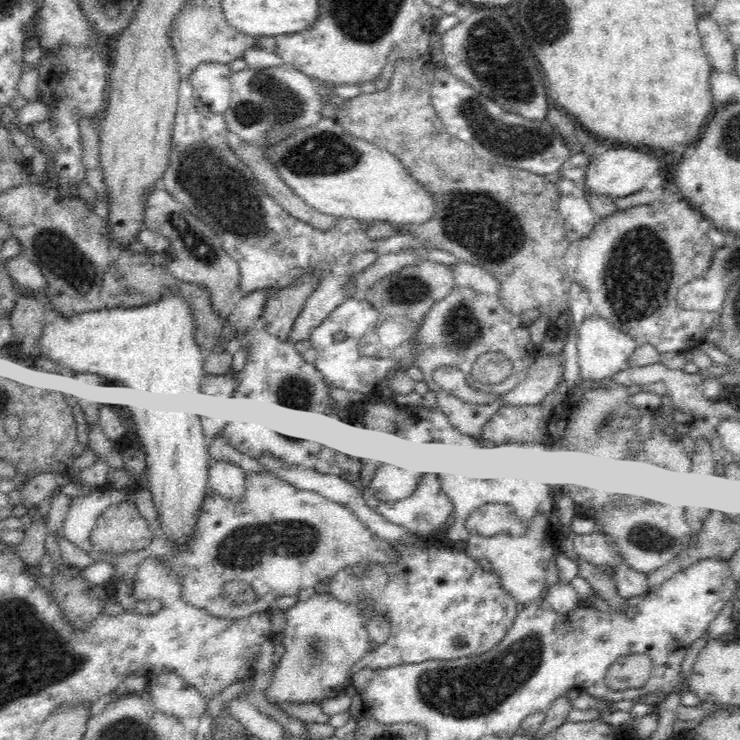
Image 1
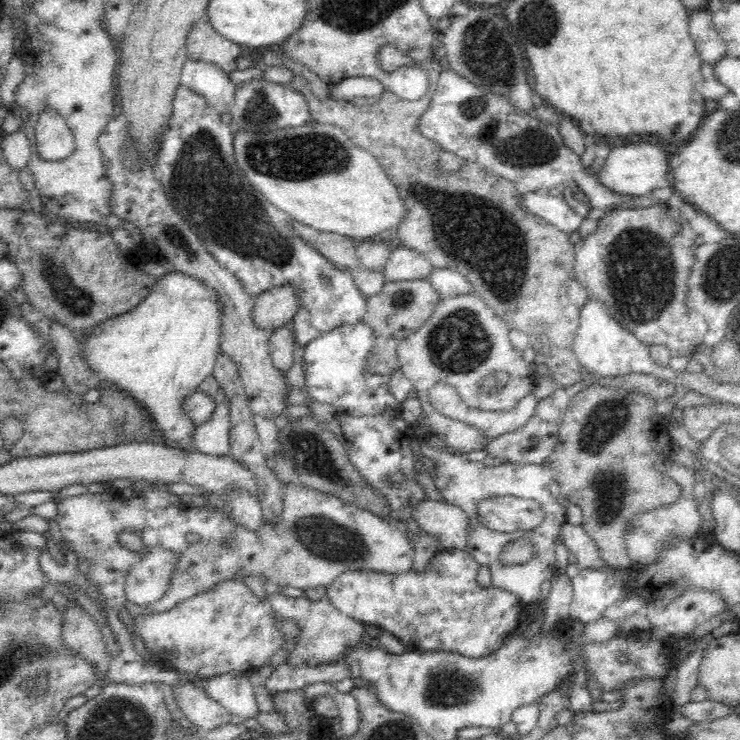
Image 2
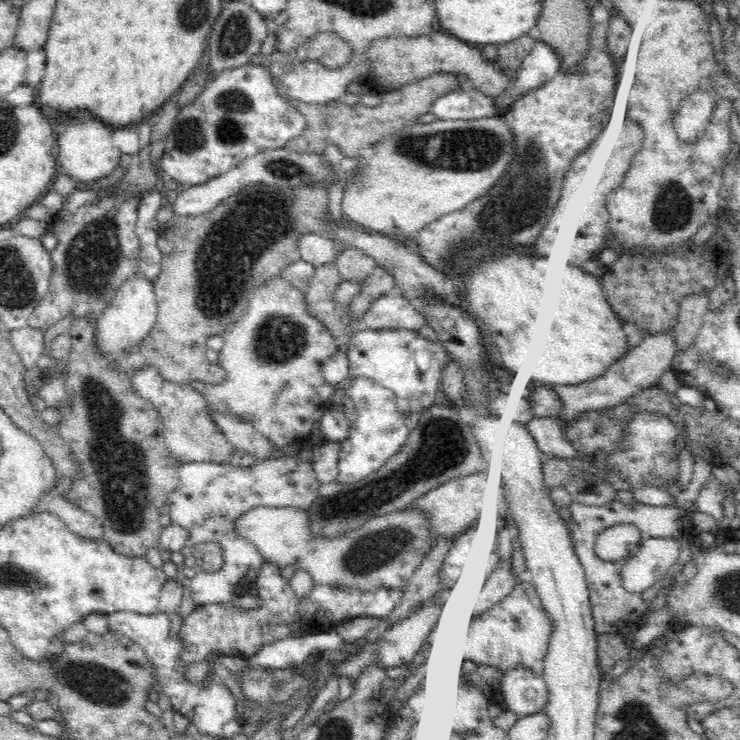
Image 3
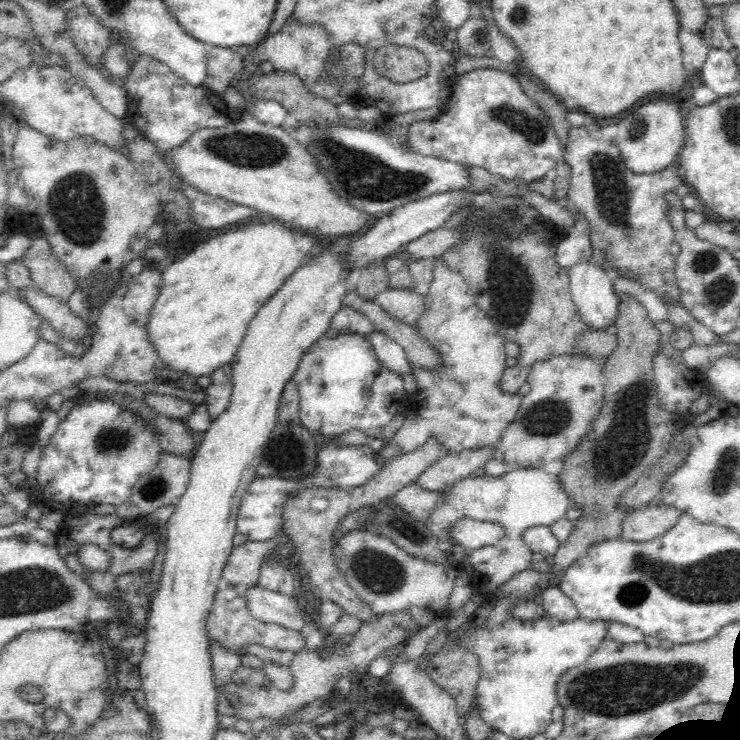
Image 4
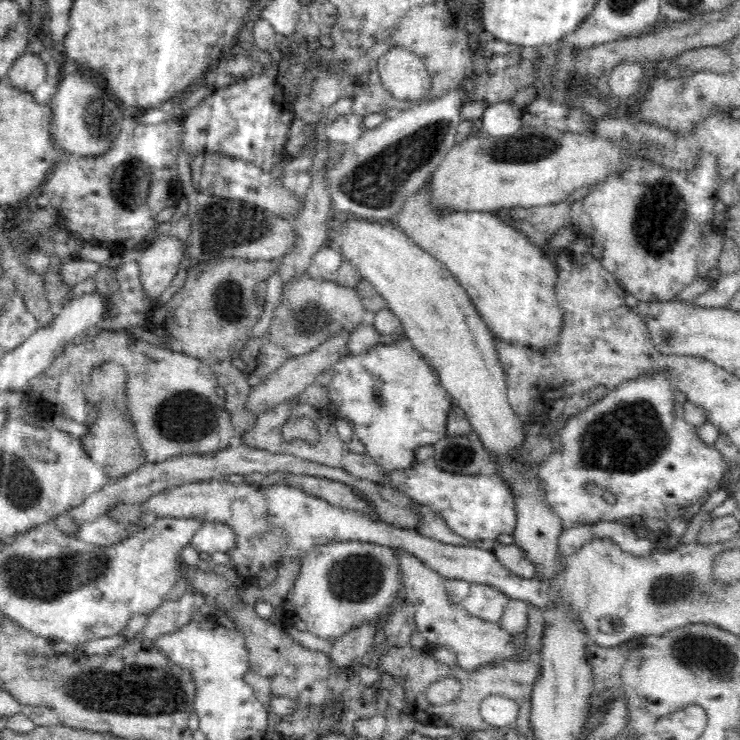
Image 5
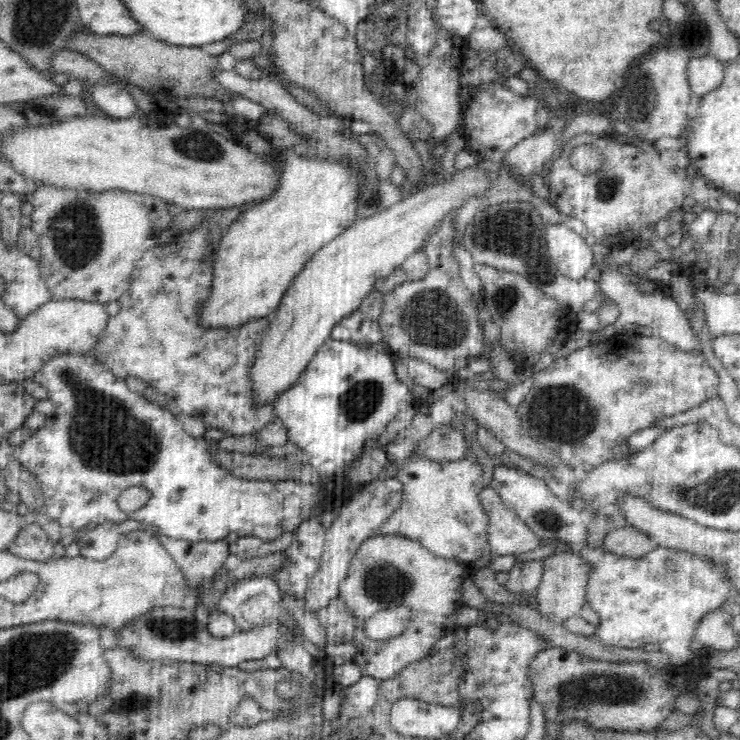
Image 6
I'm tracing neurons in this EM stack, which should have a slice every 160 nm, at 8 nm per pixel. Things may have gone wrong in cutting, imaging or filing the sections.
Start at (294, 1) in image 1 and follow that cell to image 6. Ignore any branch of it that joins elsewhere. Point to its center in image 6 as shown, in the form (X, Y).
(183, 2)

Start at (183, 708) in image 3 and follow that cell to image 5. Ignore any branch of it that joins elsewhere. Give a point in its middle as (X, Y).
(230, 716)

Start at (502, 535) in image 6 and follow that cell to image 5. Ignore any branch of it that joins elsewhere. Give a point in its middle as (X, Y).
(213, 537)

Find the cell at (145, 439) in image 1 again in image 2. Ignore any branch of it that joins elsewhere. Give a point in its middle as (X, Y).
(160, 353)

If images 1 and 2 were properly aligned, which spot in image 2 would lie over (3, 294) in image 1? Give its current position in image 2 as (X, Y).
(2, 305)

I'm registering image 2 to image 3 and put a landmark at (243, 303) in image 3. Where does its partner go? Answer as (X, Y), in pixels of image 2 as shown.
(487, 306)

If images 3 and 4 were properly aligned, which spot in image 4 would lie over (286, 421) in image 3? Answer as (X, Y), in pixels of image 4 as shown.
(445, 424)

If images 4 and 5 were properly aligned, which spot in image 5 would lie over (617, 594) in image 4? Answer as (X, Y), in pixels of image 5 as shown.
(122, 594)

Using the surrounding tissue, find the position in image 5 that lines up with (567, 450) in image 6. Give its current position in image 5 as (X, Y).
(172, 450)

